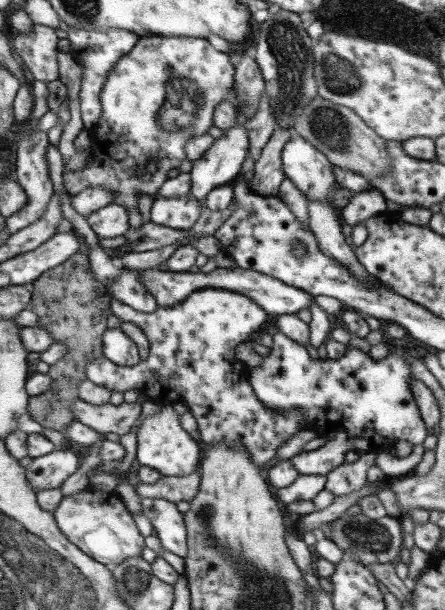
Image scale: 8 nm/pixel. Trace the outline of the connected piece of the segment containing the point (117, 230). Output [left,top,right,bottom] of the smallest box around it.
[85,203,131,239]

